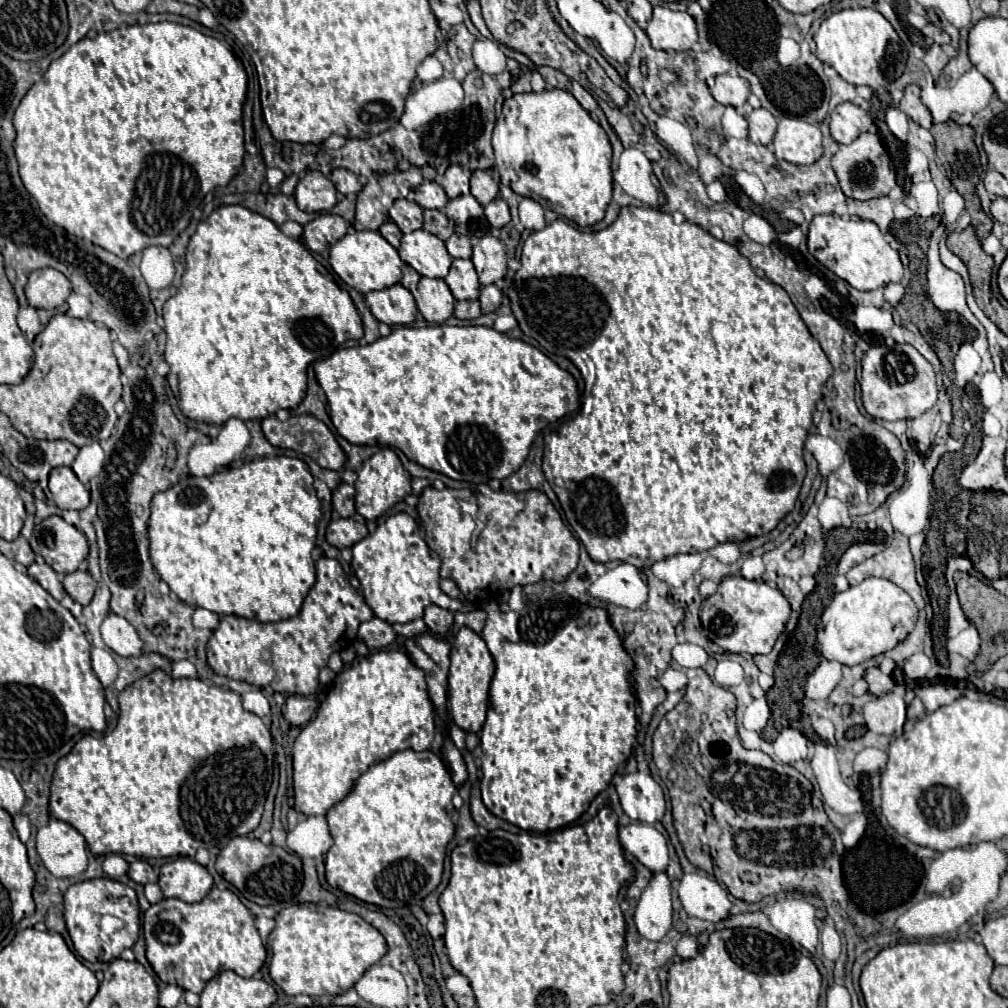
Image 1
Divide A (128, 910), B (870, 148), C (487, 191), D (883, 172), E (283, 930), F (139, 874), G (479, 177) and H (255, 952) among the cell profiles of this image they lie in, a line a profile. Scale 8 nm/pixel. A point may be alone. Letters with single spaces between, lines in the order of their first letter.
A
B D
C G
E
F
H

